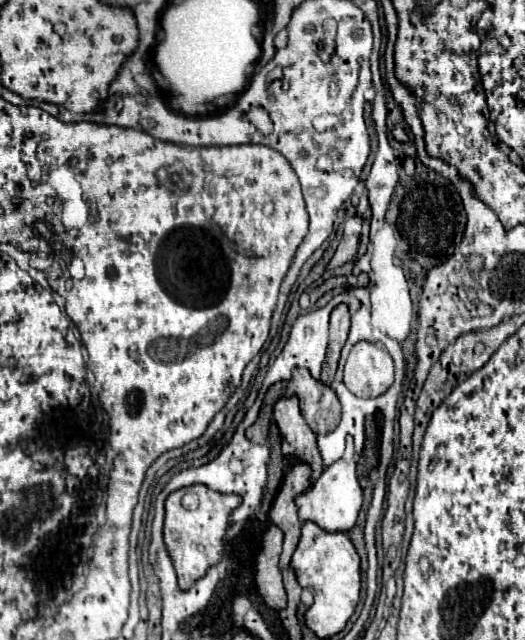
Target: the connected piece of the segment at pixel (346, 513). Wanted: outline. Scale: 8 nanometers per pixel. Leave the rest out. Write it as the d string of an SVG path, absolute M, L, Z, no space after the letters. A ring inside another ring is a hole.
M352 436L346 438L344 456L340 460L336 460L334 464L326 466L322 476L316 480L316 484L308 492L296 496L296 506L298 506L298 516L302 522L312 520L328 532L348 532L356 524L358 512L362 508L362 488L360 488L358 476L356 476Z

